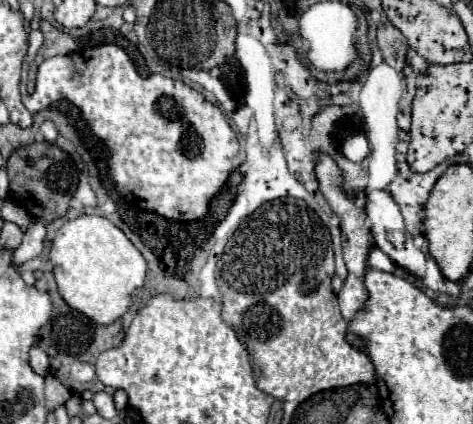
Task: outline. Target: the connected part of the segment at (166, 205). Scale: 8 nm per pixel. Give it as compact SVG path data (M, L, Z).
M40 29L30 31L30 47L24 59L22 81L20 81L22 103L26 105L26 109L34 115L46 109L54 101L60 99L70 101L80 109L80 115L86 121L86 127L90 129L92 137L98 139L108 151L110 179L114 181L116 191L130 205L144 211L156 211L158 215L172 221L180 221L184 217L186 221L202 219L208 211L210 199L222 189L222 185L234 171L232 159L238 153L236 133L232 131L224 113L216 105L206 101L196 89L188 87L182 81L166 79L162 75L148 75L148 77L138 75L136 65L132 63L128 53L114 43L88 47L68 57L46 59L38 69L36 91L28 95L26 93L28 67L34 61L40 45L42 45L42 31Z

